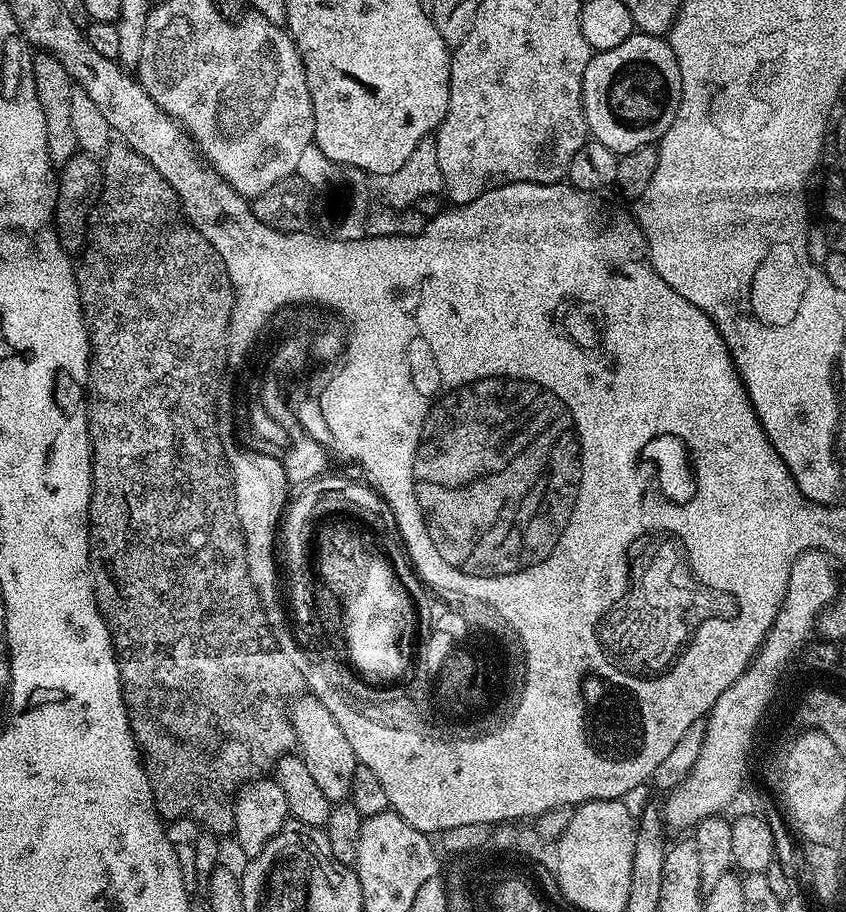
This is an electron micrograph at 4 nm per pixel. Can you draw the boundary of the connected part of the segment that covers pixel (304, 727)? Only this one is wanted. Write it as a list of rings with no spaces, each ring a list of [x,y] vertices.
[[[304,694],[291,705],[290,719],[296,735],[298,755],[310,778],[314,778],[318,790],[322,790],[322,794],[326,794],[330,801],[347,801],[352,794],[352,778],[358,761],[350,750],[350,742],[346,742],[346,734],[335,722],[330,710],[326,710],[326,706],[315,695]]]

